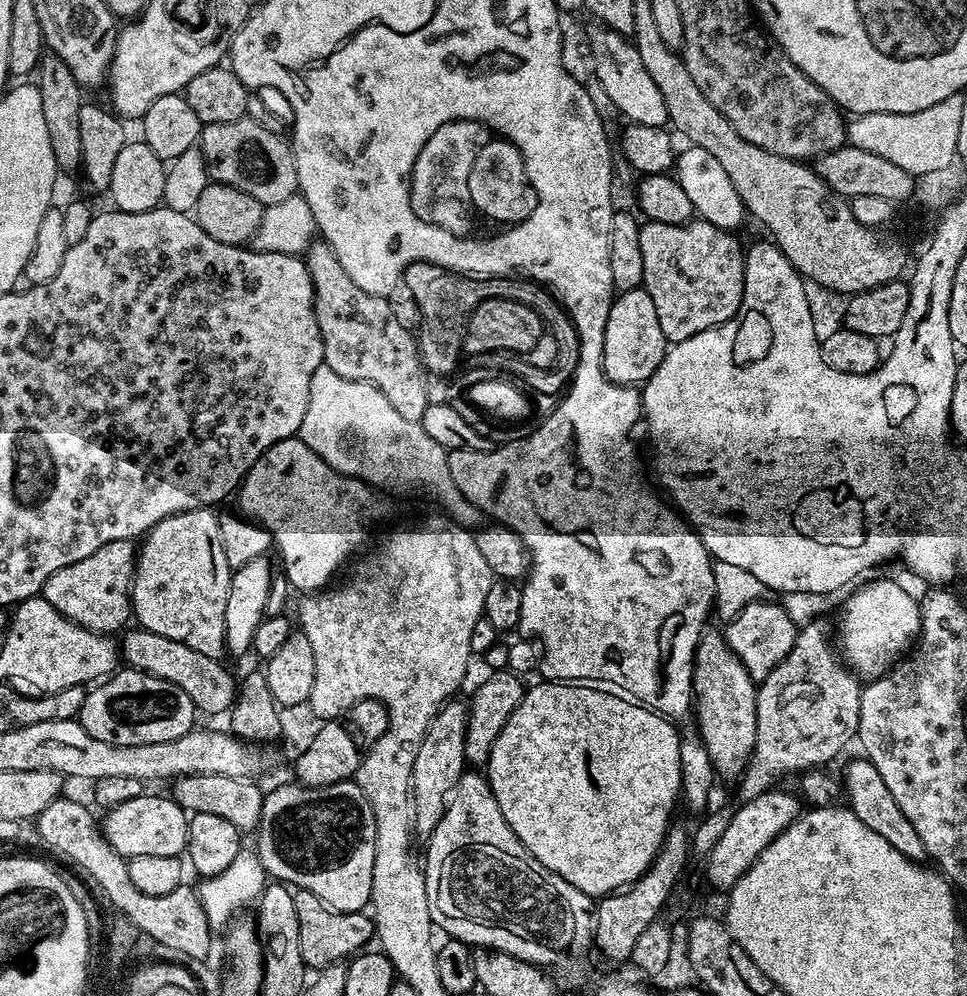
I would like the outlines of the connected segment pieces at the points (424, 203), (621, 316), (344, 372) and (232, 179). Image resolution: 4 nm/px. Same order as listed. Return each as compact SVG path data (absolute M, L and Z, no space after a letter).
M455 120L443 124L430 136L415 160L410 179L411 209L416 217L456 236L471 233L474 209L468 179L478 152L491 139L491 131L476 120Z
M641 286L629 292L619 293L610 306L610 318L606 318L606 340L602 342L602 366L606 378L615 384L643 385L644 381L654 374L654 370L658 370L665 351L666 341L662 334L662 325L658 322L654 301L650 299L648 291Z
M313 242L306 253L306 263L312 285L316 288L316 317L324 347L323 363L330 366L330 370L334 370L334 374L340 374L342 378L350 378L354 382L366 382L382 390L382 394L386 394L386 399L390 401L390 406L394 406L394 410L398 410L402 418L415 424L420 423L422 414L426 414L426 406L429 404L426 394L429 377L420 358L418 340L414 332L406 330L398 323L385 297L366 294L362 286L351 280L350 274L342 270L342 262L338 262L329 244Z
M250 119L205 124L201 127L198 147L204 155L206 170L215 183L234 186L265 206L297 195L298 174L292 145L280 132L266 130Z

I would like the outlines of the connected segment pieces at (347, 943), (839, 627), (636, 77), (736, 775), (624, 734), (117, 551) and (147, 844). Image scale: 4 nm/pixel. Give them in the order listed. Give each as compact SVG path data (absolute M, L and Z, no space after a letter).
M305 888L293 891L294 910L298 914L298 943L302 949L305 969L319 970L347 961L374 940L374 920L367 911L339 912L334 910L318 894L310 894Z
M872 580L857 592L849 591L840 617L834 620L834 636L845 664L861 681L877 680L895 668L920 635L920 602L896 580Z
M592 22L588 28L588 48L592 51L592 68L605 98L625 116L625 121L655 128L668 124L666 102L662 102L658 86L654 86L646 66L642 66L642 57L629 37L620 36L599 22Z
M705 630L700 636L696 647L696 657L692 663L692 695L694 697L694 716L696 712L695 727L700 733L700 741L706 746L710 754L712 768L721 781L739 781L748 767L748 759L752 756L752 749L756 746L756 690L757 681L750 678L746 666L730 650L724 641L723 631Z
M539 682L525 691L522 702L510 714L506 726L502 726L502 734L498 734L498 742L494 742L494 750L490 750L490 758L486 765L486 779L492 787L494 798L498 802L498 810L502 810L502 818L518 834L522 846L530 850L546 870L558 874L570 886L582 890L587 896L599 898L610 896L617 890L623 890L634 883L642 873L654 862L660 853L670 825L673 823L672 811L676 808L676 800L681 799L680 790L680 746L682 736L676 733L671 719L644 707L643 704L612 690L600 686L589 686L584 682Z
M131 540L106 542L102 550L94 550L94 554L82 558L82 562L54 570L44 583L44 600L50 602L58 614L86 630L101 634L119 633L125 627L123 624L133 619L132 576L136 573L137 551L137 545Z
M143 794L107 809L108 817L102 820L102 831L119 856L125 858L142 854L180 856L187 849L189 813L179 808L175 800L164 796Z

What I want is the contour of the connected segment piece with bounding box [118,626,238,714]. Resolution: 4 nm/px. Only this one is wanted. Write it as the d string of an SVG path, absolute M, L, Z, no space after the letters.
M139 626L133 629L133 632L125 631L124 641L121 639L118 644L123 663L127 667L162 678L166 682L174 682L178 690L186 690L186 694L190 694L190 702L194 702L197 713L227 713L235 704L238 691L237 677L232 677L223 668L220 660L206 658L206 654L198 654L198 650L190 650L190 646L182 646L182 642L174 642L174 638L162 638L162 634L147 632L145 628Z

